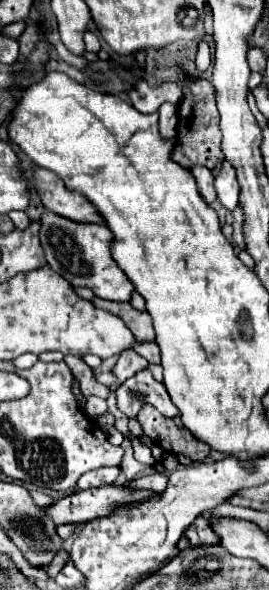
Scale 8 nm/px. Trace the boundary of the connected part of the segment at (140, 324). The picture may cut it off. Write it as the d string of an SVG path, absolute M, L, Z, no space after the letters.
M95 297L93 305L99 309L105 309L117 317L123 319L123 323L131 329L131 333L135 335L137 341L145 343L145 341L155 341L155 333L153 333L153 323L147 311L137 311L131 307L131 303L119 303L119 301L105 301Z

